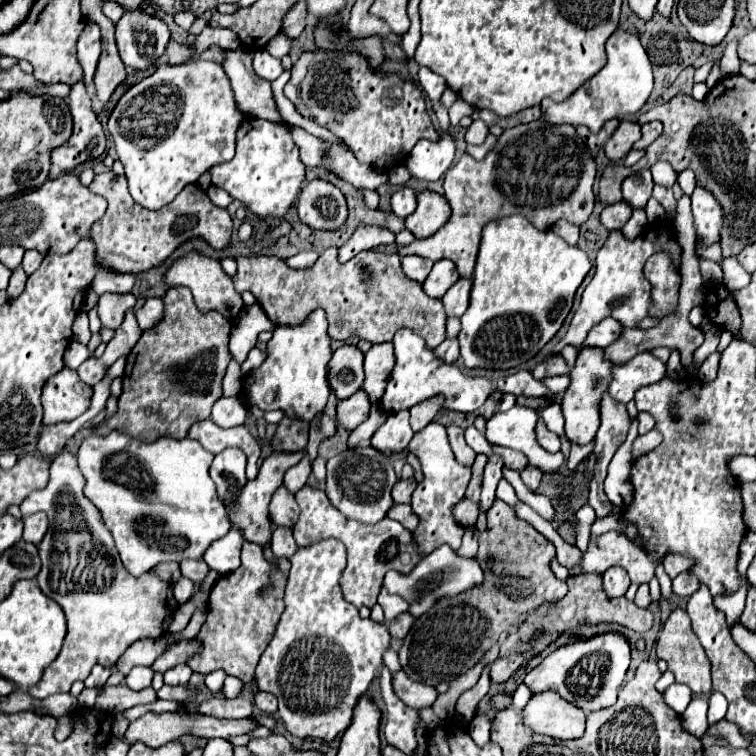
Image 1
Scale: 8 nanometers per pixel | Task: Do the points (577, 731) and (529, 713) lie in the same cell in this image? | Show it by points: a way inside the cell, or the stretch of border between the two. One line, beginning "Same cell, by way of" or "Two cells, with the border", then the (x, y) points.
Same cell, by way of (553, 720)

